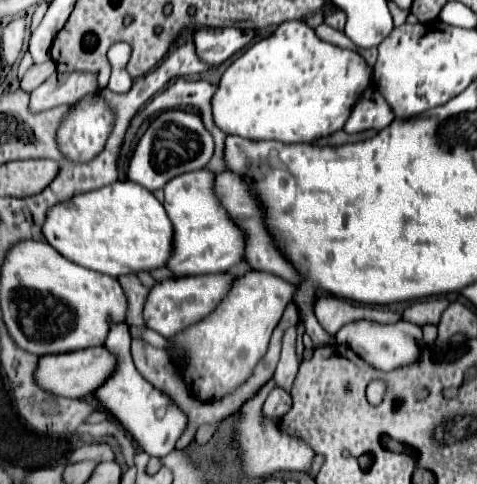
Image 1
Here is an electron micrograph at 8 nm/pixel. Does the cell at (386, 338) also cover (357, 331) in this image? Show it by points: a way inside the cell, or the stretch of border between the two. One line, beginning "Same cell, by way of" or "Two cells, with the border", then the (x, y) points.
Same cell, by way of (372, 335)

